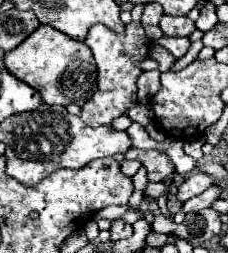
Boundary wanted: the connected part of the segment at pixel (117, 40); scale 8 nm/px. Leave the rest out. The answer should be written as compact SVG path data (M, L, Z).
M140 22L126 24L124 34L112 34L112 30L104 28L102 24L96 24L88 32L88 38L84 38L84 42L90 46L98 66L98 90L82 106L80 118L92 128L108 126L114 118L122 116L130 106L136 104L136 90L138 90L136 80L142 74L142 70L138 68L138 62L142 62L148 56L152 42L148 40Z

